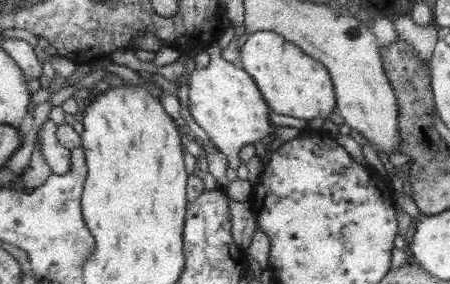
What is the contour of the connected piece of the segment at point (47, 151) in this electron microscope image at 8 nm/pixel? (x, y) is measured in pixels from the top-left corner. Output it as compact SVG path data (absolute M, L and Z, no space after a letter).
M48 119L36 132L39 152L50 166L53 176L62 176L70 169L70 150L65 148L56 135L57 125Z

